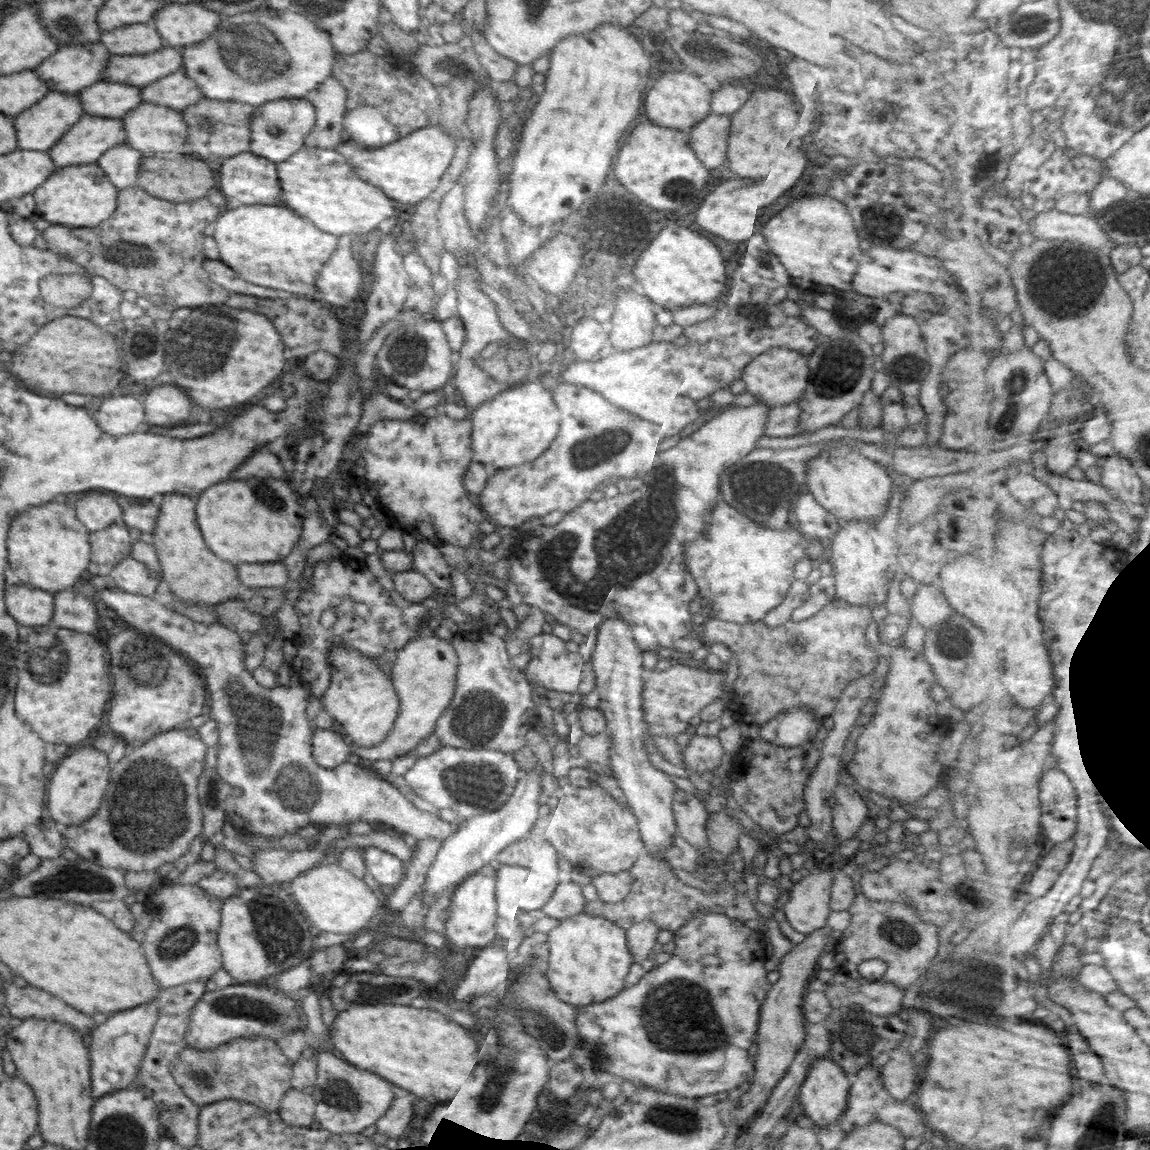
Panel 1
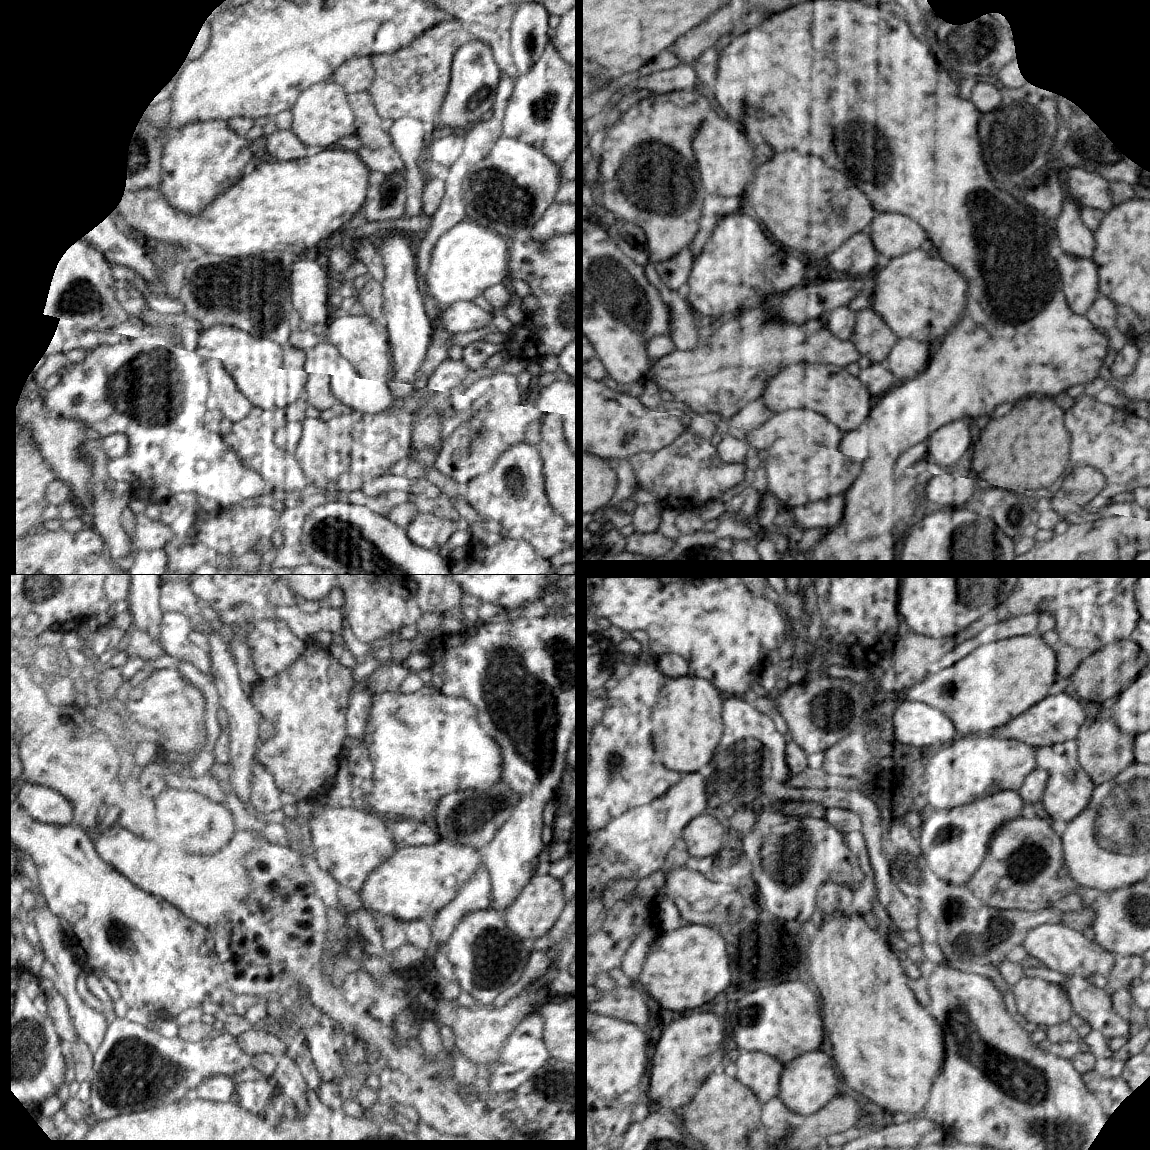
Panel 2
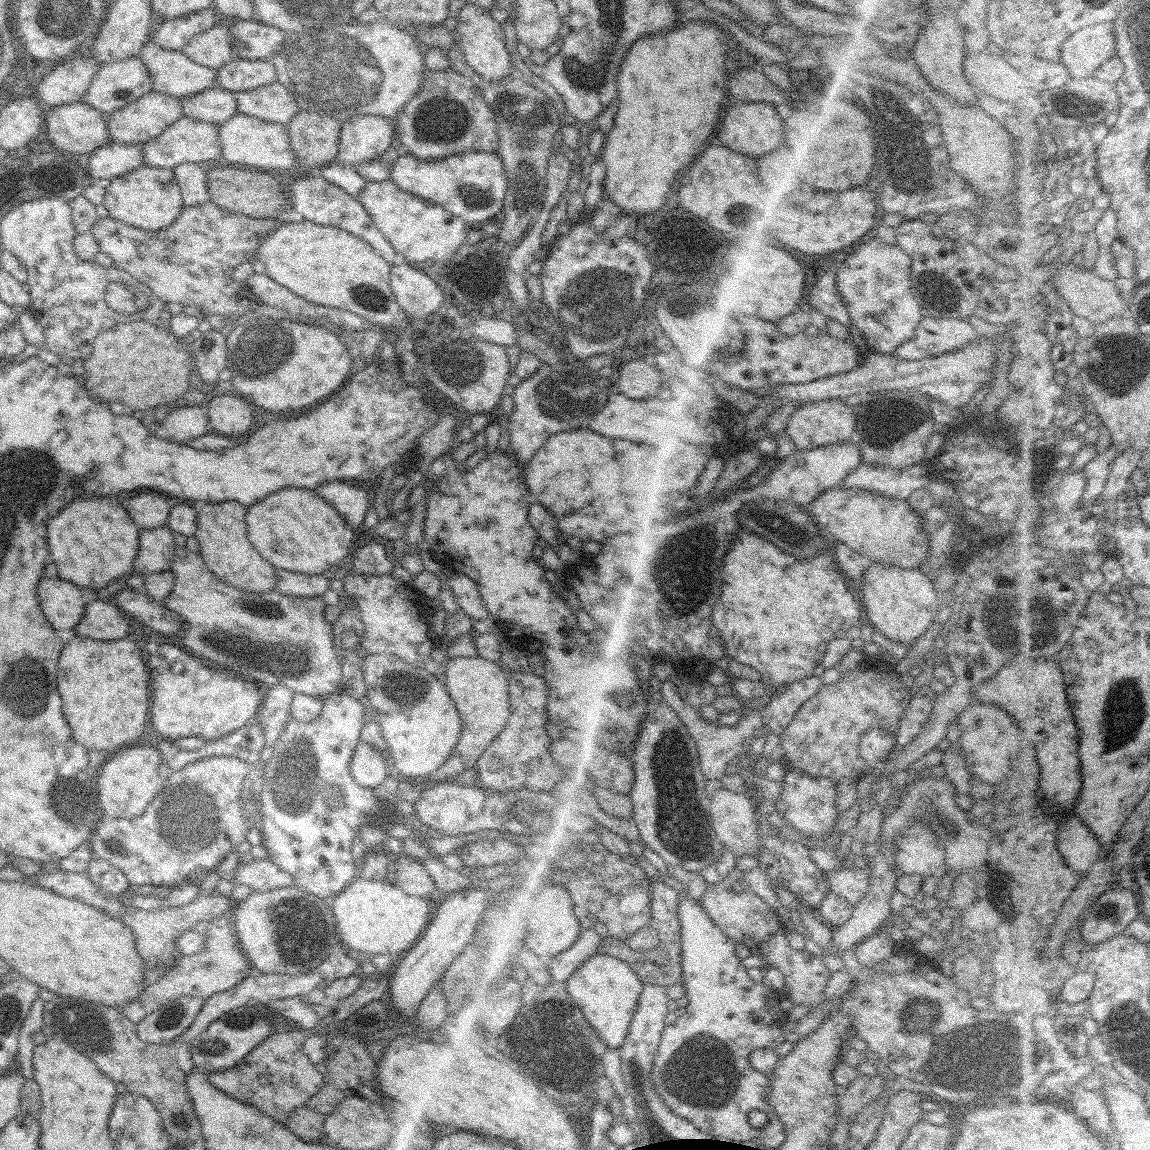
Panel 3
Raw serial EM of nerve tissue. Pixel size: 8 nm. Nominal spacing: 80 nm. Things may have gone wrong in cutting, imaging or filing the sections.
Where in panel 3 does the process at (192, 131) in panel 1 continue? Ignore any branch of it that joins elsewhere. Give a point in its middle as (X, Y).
(314, 138)

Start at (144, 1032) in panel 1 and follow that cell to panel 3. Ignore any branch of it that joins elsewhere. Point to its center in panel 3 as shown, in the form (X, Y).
(171, 1020)

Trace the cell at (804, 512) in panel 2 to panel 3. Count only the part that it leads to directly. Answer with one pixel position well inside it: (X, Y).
(352, 503)

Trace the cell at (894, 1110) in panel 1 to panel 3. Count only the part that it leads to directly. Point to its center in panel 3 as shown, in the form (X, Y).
(903, 1111)

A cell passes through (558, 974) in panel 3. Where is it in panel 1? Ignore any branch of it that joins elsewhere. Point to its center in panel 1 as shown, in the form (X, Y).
(569, 901)

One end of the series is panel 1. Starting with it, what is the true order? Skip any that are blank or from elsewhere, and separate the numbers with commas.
1, 2, 3

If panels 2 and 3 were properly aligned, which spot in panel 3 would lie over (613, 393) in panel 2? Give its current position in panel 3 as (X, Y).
(373, 705)

